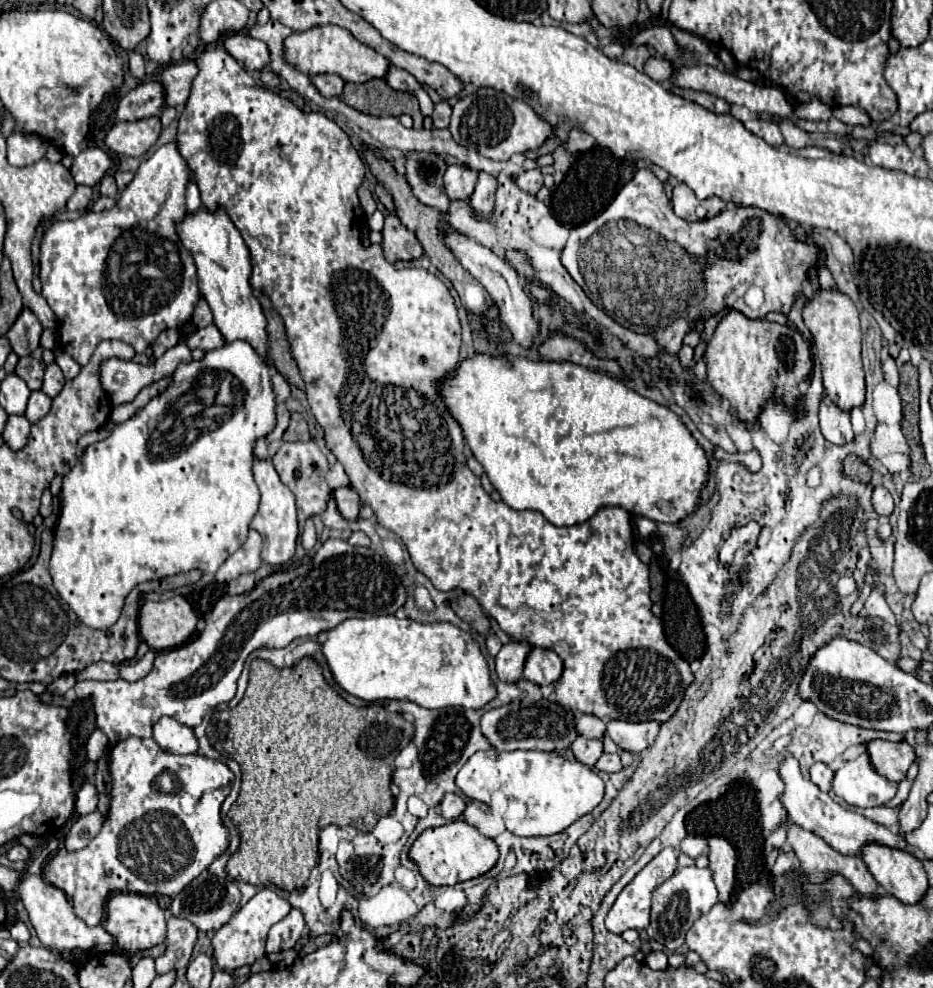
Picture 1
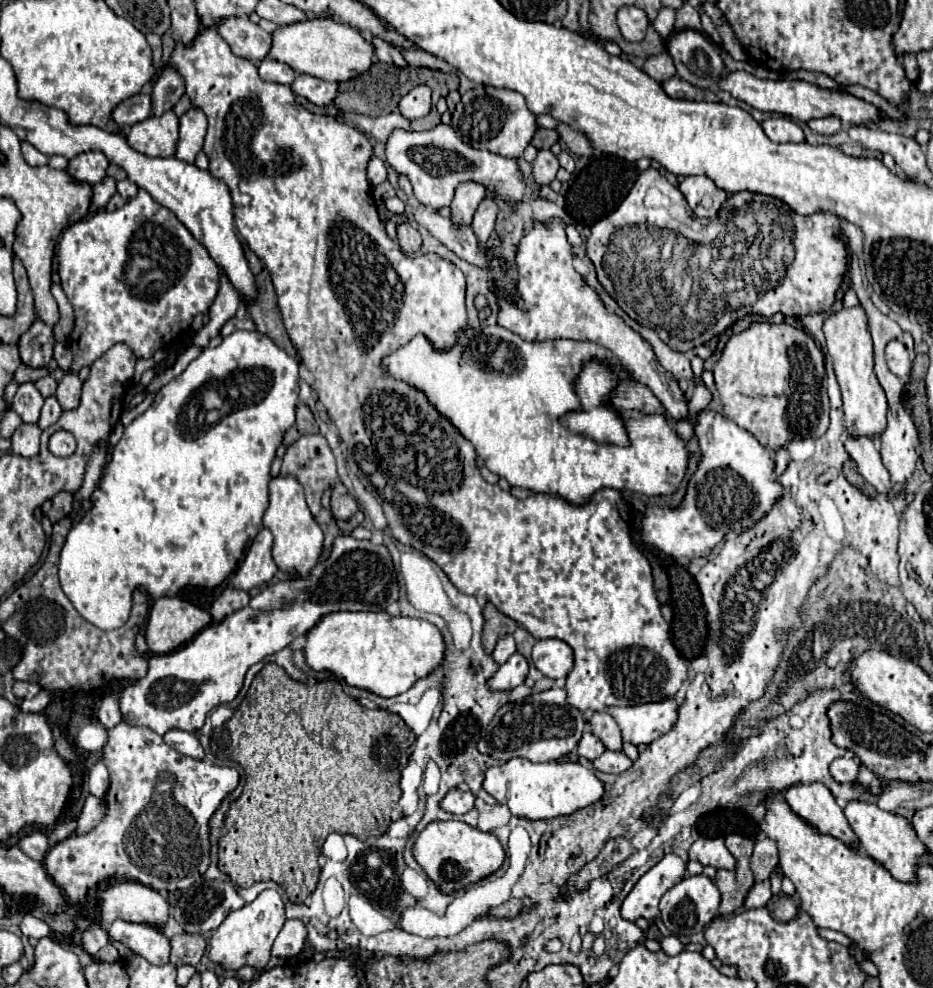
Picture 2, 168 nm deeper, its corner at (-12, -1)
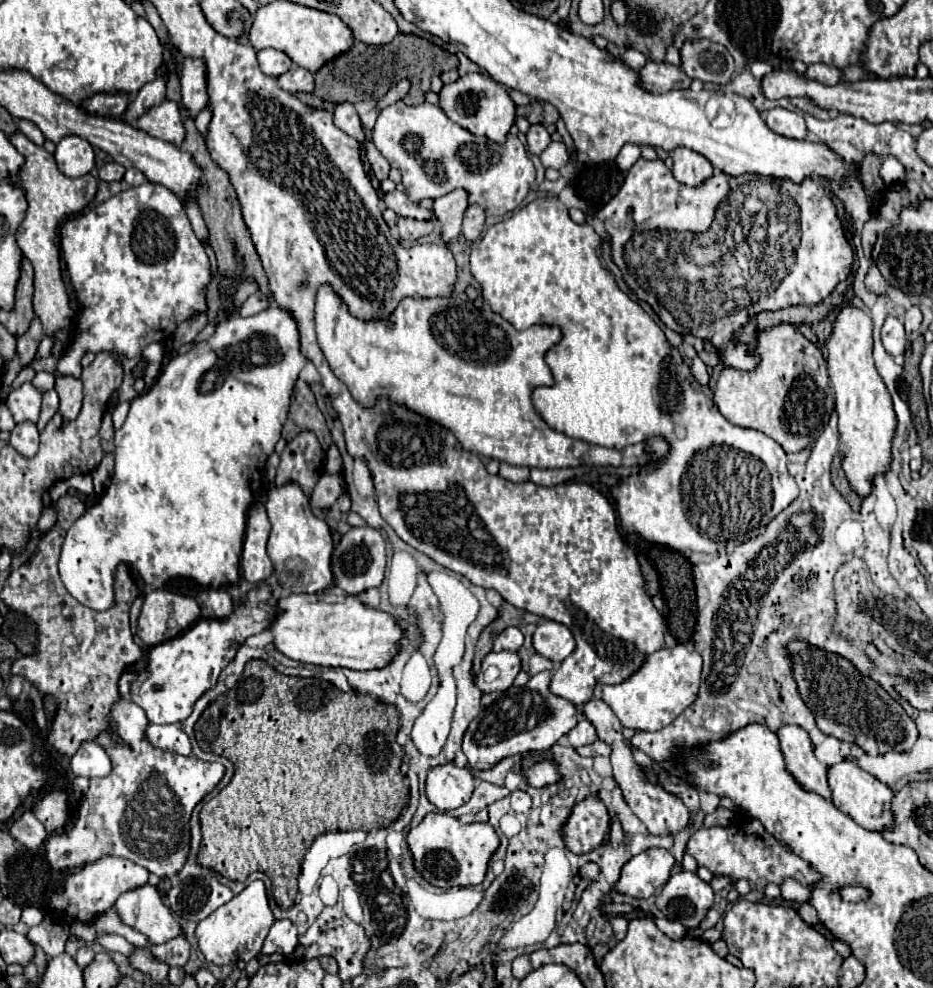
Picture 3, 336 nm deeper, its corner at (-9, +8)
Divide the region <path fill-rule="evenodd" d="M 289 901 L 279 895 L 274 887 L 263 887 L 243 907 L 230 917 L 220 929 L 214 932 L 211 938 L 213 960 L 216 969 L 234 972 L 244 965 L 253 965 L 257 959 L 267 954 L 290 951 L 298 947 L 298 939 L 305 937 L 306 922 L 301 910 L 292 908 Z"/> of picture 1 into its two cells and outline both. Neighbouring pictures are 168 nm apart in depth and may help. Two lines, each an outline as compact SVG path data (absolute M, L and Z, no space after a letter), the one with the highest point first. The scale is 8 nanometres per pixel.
M263 887L243 907L239 907L230 920L217 929L214 937L211 938L211 947L214 950L212 956L216 969L234 972L236 968L244 965L251 966L257 959L267 956L265 948L267 935L272 925L278 923L292 910L291 904L288 902L279 895L278 889Z
M292 908L288 915L280 919L278 923L274 923L266 940L266 954L273 954L282 951L290 951L298 947L298 939L305 937L306 922L301 910Z

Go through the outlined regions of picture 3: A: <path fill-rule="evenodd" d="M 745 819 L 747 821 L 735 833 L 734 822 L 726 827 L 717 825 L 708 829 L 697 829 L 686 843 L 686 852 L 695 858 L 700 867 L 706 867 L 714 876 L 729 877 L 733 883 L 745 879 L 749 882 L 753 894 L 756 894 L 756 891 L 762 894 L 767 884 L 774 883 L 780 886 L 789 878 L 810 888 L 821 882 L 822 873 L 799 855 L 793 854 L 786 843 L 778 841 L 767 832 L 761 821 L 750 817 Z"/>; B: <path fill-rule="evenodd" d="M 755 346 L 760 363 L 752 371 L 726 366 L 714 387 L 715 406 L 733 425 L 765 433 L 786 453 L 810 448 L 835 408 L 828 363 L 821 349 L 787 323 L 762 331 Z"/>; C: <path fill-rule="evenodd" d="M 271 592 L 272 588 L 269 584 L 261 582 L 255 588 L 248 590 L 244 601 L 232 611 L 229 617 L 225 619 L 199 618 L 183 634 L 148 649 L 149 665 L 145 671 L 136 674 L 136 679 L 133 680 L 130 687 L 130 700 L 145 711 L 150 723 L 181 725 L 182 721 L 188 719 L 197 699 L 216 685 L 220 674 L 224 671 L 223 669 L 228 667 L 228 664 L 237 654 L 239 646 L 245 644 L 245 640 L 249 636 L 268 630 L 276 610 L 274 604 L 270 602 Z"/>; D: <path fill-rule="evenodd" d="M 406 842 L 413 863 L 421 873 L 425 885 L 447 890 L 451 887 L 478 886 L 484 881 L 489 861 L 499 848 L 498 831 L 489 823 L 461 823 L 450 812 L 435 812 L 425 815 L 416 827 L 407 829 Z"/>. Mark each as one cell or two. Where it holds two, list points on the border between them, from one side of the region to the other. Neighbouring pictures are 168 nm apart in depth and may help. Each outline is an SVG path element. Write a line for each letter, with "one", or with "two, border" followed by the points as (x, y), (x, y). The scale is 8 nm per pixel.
A: one
B: one
C: one
D: one

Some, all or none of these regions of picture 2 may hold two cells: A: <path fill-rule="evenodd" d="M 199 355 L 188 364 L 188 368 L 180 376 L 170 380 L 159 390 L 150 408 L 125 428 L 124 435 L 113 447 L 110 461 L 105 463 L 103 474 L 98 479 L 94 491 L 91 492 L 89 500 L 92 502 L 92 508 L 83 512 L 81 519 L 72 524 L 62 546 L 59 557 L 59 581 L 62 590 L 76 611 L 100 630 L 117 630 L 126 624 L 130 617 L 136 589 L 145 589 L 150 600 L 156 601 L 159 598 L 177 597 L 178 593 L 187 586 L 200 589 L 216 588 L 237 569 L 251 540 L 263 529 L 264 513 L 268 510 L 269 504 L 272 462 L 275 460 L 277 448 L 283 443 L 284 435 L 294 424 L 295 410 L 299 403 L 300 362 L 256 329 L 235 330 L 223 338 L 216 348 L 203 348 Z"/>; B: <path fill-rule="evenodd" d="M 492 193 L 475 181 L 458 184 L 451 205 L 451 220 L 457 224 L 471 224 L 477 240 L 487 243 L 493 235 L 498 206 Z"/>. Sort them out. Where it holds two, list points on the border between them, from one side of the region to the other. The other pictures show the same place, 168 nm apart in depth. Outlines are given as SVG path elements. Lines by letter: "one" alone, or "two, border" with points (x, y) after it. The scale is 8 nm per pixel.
A: one
B: two, border (488, 192), (477, 205), (471, 223)

